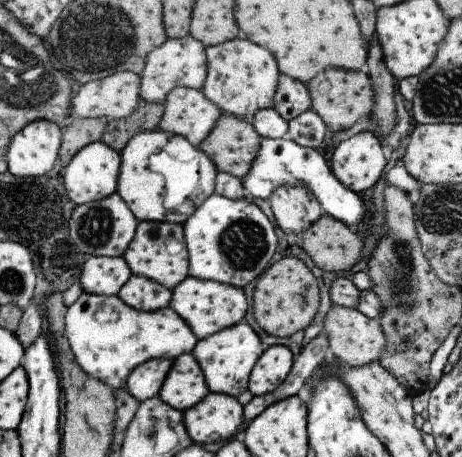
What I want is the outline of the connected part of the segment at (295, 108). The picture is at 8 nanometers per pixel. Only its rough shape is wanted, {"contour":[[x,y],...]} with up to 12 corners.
{"contour":[[280,74],[272,107],[290,121],[310,108],[303,82]]}

